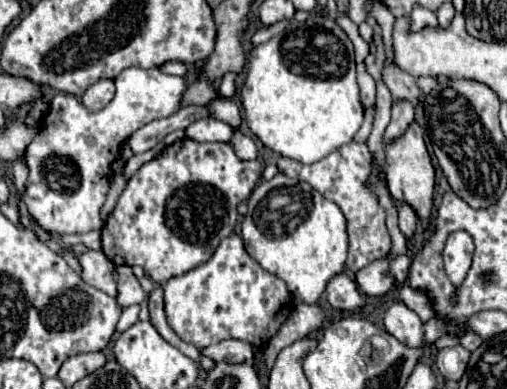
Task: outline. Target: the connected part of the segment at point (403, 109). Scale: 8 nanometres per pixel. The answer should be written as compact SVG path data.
M394 100L392 120L384 132L384 142L390 142L390 140L402 136L412 120L414 120L414 104L410 100Z

